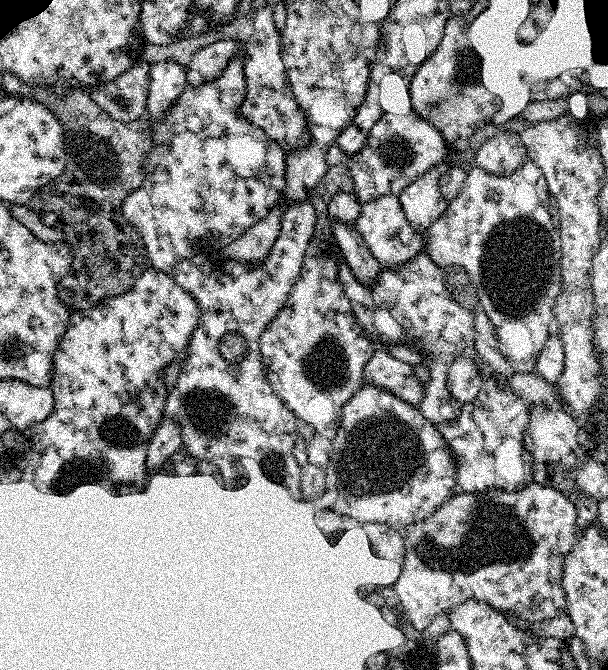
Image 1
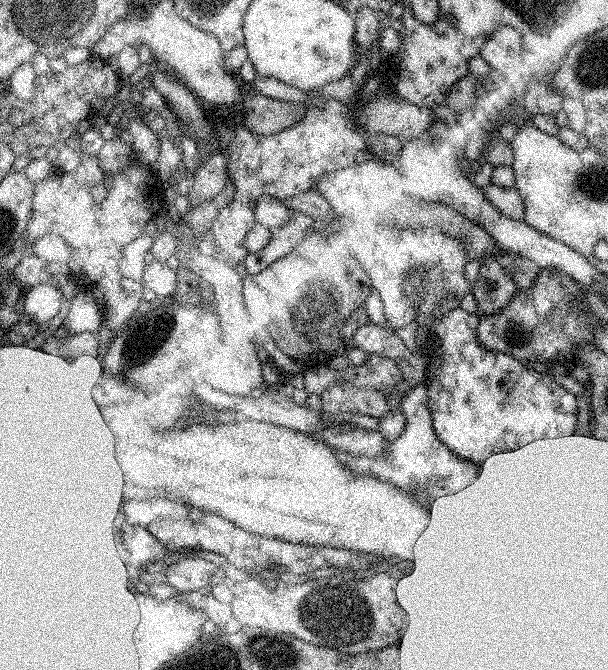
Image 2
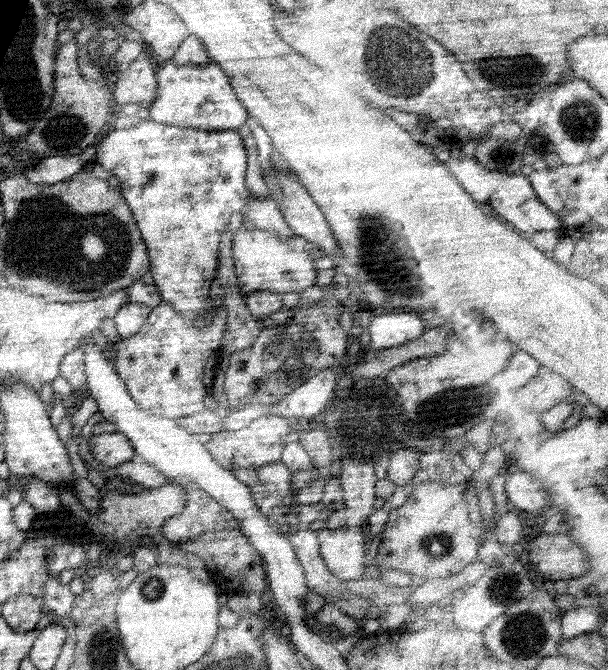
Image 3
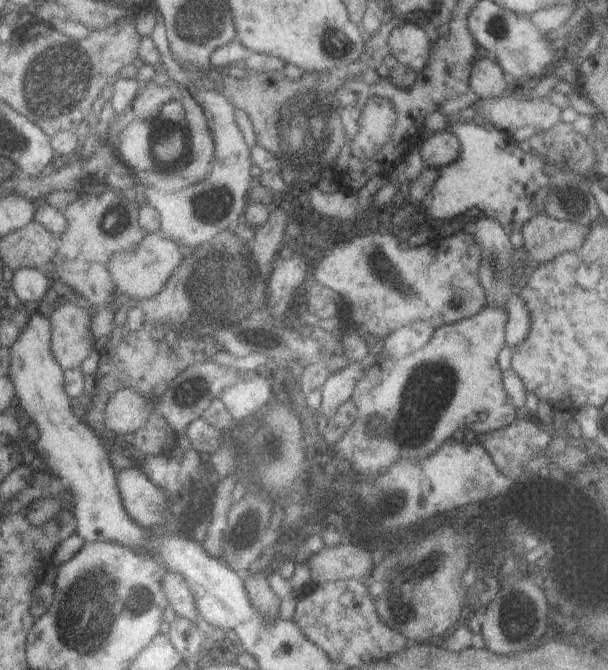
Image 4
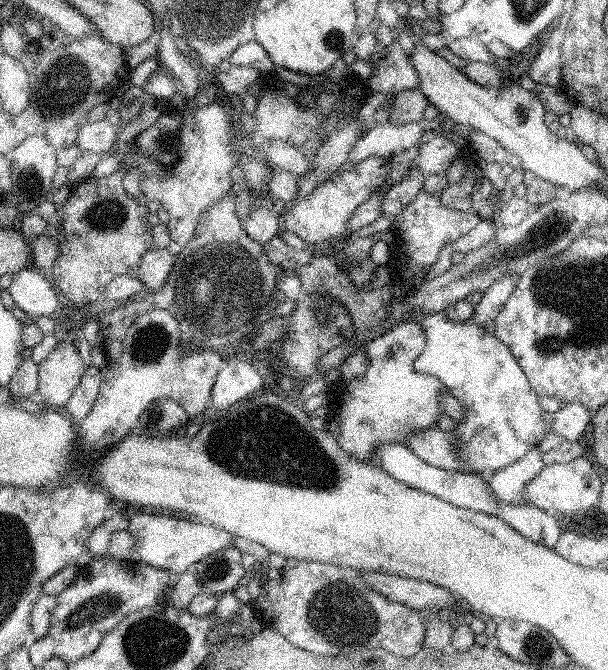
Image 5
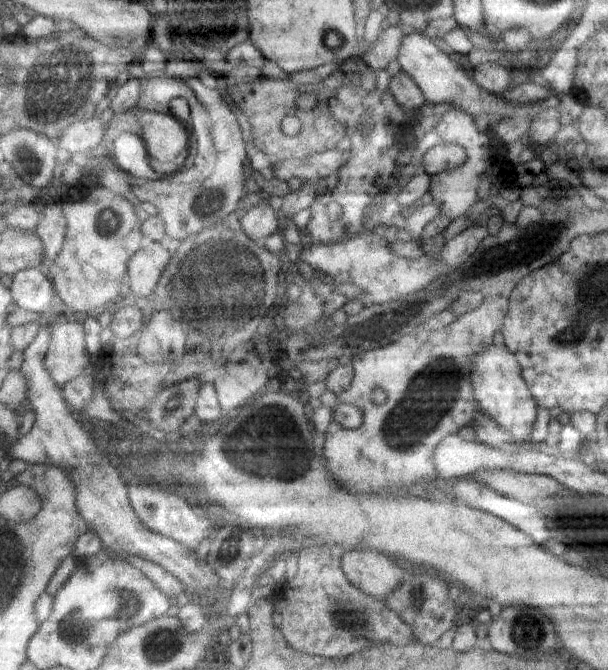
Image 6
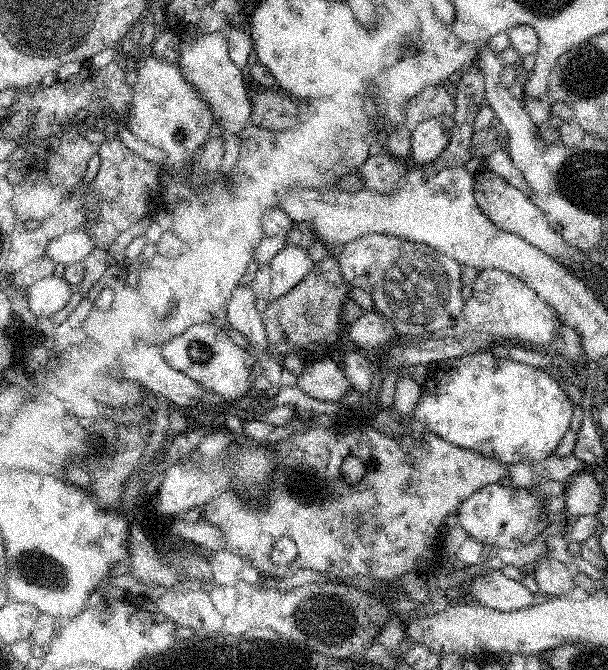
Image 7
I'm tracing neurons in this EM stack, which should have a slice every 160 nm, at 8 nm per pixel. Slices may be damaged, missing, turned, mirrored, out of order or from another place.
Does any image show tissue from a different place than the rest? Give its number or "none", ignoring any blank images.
1

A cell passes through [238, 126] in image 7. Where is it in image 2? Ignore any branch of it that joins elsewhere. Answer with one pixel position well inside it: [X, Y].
[197, 58]

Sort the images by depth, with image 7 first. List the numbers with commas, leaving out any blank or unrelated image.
7, 2, 3, 5, 6, 4

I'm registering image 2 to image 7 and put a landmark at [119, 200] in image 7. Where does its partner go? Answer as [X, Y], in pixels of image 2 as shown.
[117, 199]

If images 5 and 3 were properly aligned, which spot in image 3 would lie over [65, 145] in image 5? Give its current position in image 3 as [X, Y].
[436, 620]

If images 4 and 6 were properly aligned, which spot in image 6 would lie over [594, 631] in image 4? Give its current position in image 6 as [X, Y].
[594, 631]

